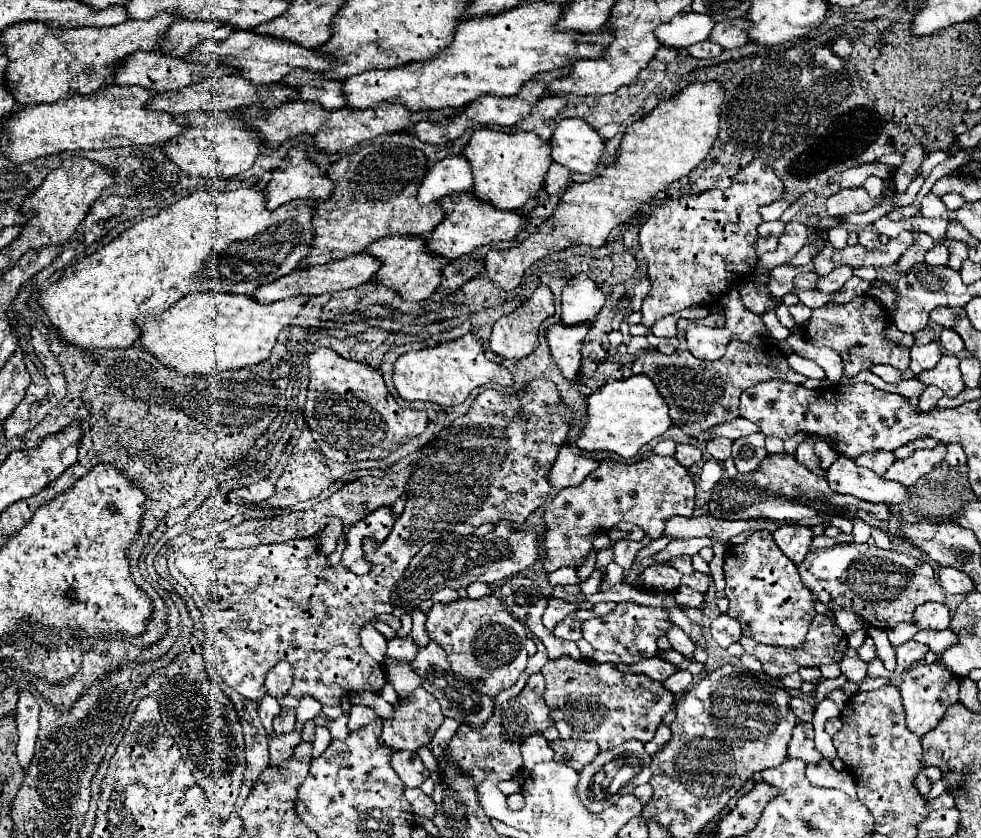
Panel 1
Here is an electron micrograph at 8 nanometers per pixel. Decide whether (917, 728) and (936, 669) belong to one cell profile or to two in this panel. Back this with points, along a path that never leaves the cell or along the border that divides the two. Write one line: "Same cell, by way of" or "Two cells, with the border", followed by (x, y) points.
Same cell, by way of (917, 703), (924, 696), (931, 693)

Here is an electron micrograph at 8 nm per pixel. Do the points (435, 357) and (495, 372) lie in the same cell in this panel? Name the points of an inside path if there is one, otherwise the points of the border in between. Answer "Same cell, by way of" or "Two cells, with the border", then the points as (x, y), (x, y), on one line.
Same cell, by way of (433, 354), (458, 354), (467, 366)

